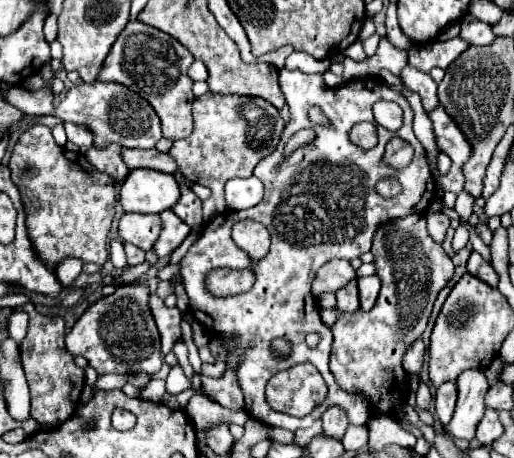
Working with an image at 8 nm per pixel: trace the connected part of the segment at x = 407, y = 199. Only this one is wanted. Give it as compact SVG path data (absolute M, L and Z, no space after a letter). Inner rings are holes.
M282 67L280 89L286 97L286 103L290 105L290 121L280 137L278 149L270 157L262 159L260 165L256 165L254 169L254 175L264 183L266 189L264 201L246 211L230 211L210 219L202 229L202 237L188 249L186 257L182 259L180 275L188 293L189 308L194 313L194 318L206 327L208 333L232 339L228 355L232 353L232 349L244 349L244 355L236 365L236 377L244 393L244 401L246 401L244 411L248 415L252 415L256 421L262 421L268 427L296 431L302 427L312 427L312 423L320 419L329 407L336 405L346 411L350 425L366 425L368 405L364 405L364 397L350 397L350 393L340 391L328 369L326 353L330 353L332 331L320 319L320 305L312 295L312 281L316 277L316 271L330 259L350 261L370 251L376 225L380 221L390 221L392 217L404 217L408 213L416 213L424 191L426 191L426 207L428 207L430 199L434 199L436 195L434 179L426 161L426 151L412 131L414 113L408 101L400 93L396 93L390 85L380 83L380 79L376 77L352 79L332 89L324 85L322 75L306 75L302 71L288 71L286 67ZM382 99L402 105L404 125L398 131L388 131L378 125L378 145L370 151L364 151L354 143L350 143L348 131L360 121L374 123L372 105ZM312 105L320 105L330 125L314 125L308 119L308 109ZM304 127L314 129L316 139L310 145L296 149L290 157L284 159L286 141ZM392 137L408 137L408 143L414 147L414 159L404 169L394 169L382 161L384 147ZM392 175L402 183L404 191L394 199L384 199L374 191L374 185L380 179ZM240 219L260 221L272 233L270 251L258 263L252 263L248 253L236 247L236 243L230 237L232 225ZM214 267L252 269L256 283L250 289L250 293L242 293L226 299L212 297L204 289L204 277ZM312 331L324 335L316 349L310 349L304 341L306 333ZM272 337L288 337L288 341L292 341L292 357L288 357L288 361L272 361L272 353L268 353L268 345ZM306 361L312 363L328 383L328 395L324 403L302 419L268 409L264 397L268 379L282 369Z

